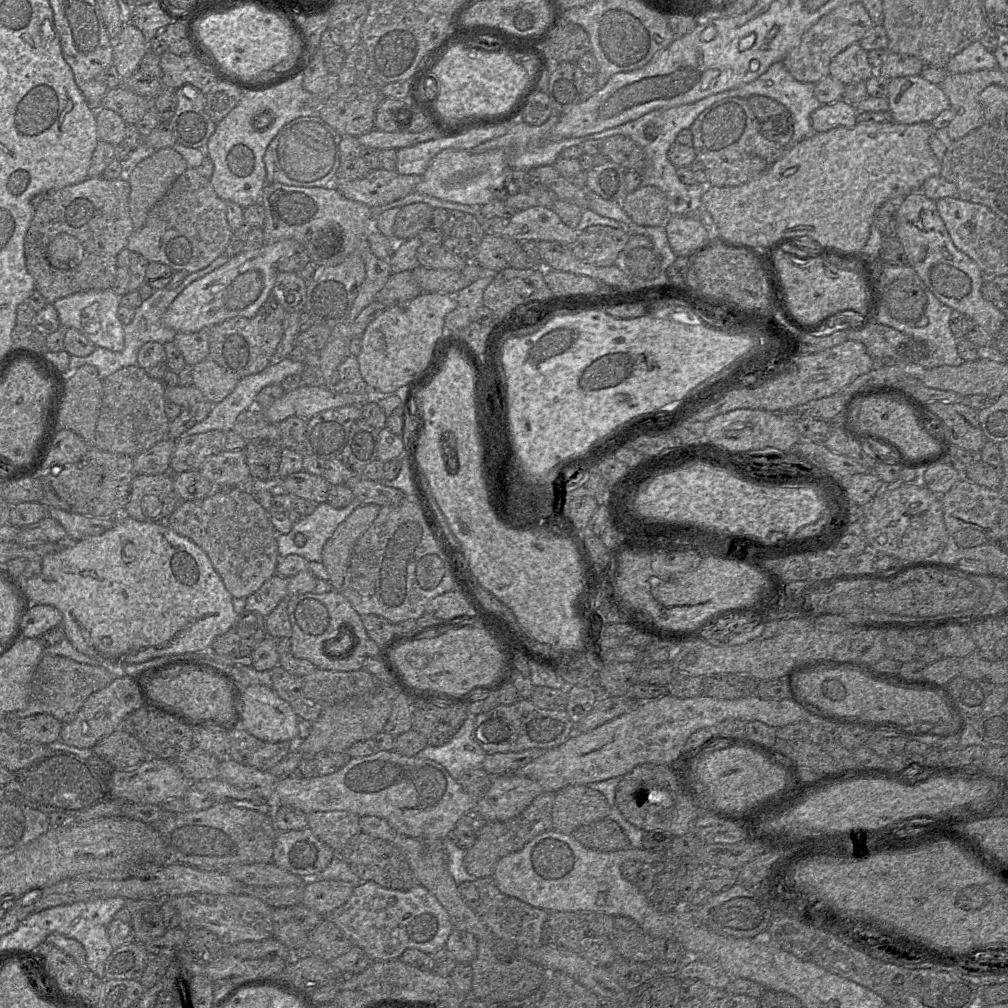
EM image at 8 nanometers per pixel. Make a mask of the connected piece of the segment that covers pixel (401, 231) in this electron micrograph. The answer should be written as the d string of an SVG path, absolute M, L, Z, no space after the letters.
M421 202L401 207L394 222L395 240L407 240L418 236L427 228L432 211L431 206Z

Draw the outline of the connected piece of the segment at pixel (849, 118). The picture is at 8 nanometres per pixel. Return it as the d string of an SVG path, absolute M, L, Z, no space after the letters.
M845 99L825 104L810 115L813 132L826 132L836 127L853 127L857 124L855 106Z

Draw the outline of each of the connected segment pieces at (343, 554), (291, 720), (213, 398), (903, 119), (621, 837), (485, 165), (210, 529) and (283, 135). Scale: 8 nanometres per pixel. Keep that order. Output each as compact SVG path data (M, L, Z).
M377 504L360 505L339 524L324 544L322 564L334 590L341 589L354 545L378 516L380 509Z
M252 683L243 688L242 725L252 736L270 743L297 742L298 716L272 687Z
M211 358L193 366L193 385L213 404L230 395L239 380L240 378L226 371Z
M920 75L890 79L886 98L892 121L901 124L930 123L942 111L950 108L950 101L940 86L925 80Z
M609 818L580 826L571 835L583 846L599 852L633 848L620 825Z
M444 149L431 160L415 192L454 203L483 206L496 198L496 191L507 187L507 155L505 149L482 153Z
M240 487L216 488L202 499L180 502L165 523L176 533L192 540L207 554L226 589L234 598L247 598L276 574L276 566L281 558L277 545L278 533L271 523L270 513L255 500L251 491Z
M304 114L285 125L264 154L266 184L281 183L296 187L334 188L340 166L341 135L318 114Z

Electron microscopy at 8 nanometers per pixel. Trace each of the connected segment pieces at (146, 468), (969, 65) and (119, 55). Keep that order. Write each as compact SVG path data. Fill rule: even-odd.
M164 438L151 448L134 456L137 474L159 474L170 472L170 459L177 440Z
M979 42L970 44L954 55L944 67L949 74L969 73L996 68L998 68L998 63L993 53Z
M125 23L113 42L113 65L121 79L127 79L136 71L149 50L149 41L131 23Z

